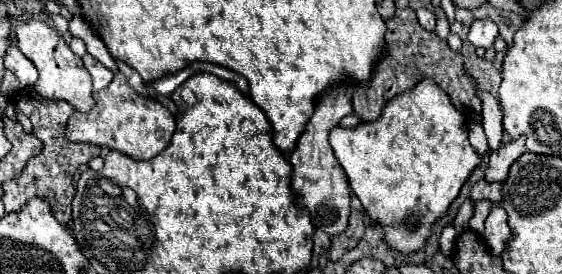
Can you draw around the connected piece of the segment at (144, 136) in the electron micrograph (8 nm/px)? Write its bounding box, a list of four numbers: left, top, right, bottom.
[66,72,176,160]

